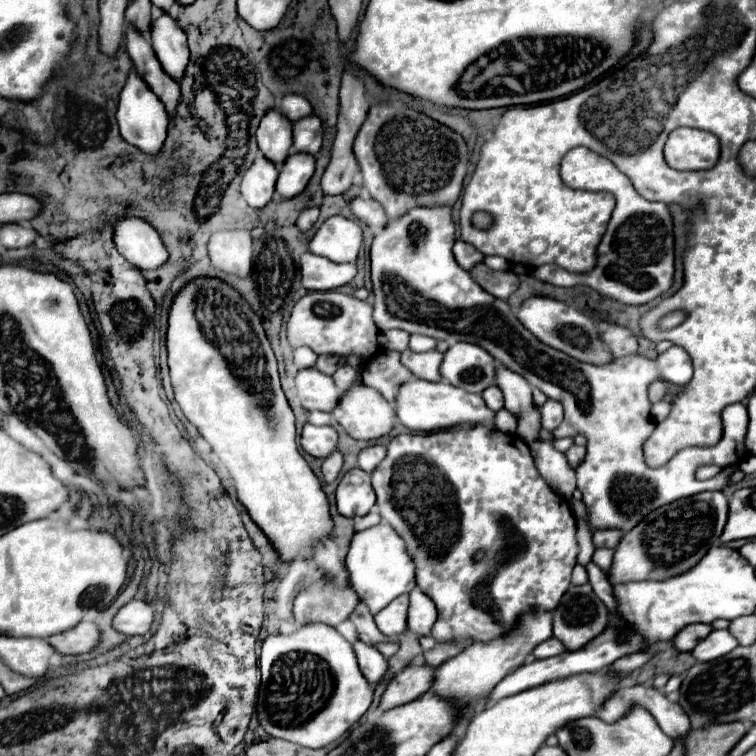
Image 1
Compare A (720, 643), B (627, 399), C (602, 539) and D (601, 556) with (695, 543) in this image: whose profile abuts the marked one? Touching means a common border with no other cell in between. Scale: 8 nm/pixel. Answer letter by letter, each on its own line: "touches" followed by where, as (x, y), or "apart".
A: apart
B: touches (664, 505)
C: touches (618, 541)
D: touches (611, 561)

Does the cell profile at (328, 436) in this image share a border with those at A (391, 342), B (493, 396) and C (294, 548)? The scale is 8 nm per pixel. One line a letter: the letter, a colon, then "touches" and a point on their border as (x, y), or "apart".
A: apart
B: apart
C: touches (300, 448)

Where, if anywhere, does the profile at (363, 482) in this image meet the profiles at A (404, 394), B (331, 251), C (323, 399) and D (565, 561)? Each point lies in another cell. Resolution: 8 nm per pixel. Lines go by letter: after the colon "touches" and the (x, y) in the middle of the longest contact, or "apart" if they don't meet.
A: apart
B: apart
C: apart
D: touches (372, 487)

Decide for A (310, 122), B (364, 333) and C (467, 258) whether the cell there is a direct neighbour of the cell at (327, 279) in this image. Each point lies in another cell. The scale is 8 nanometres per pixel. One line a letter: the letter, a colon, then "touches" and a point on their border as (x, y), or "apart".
A: apart
B: touches (322, 290)
C: apart

